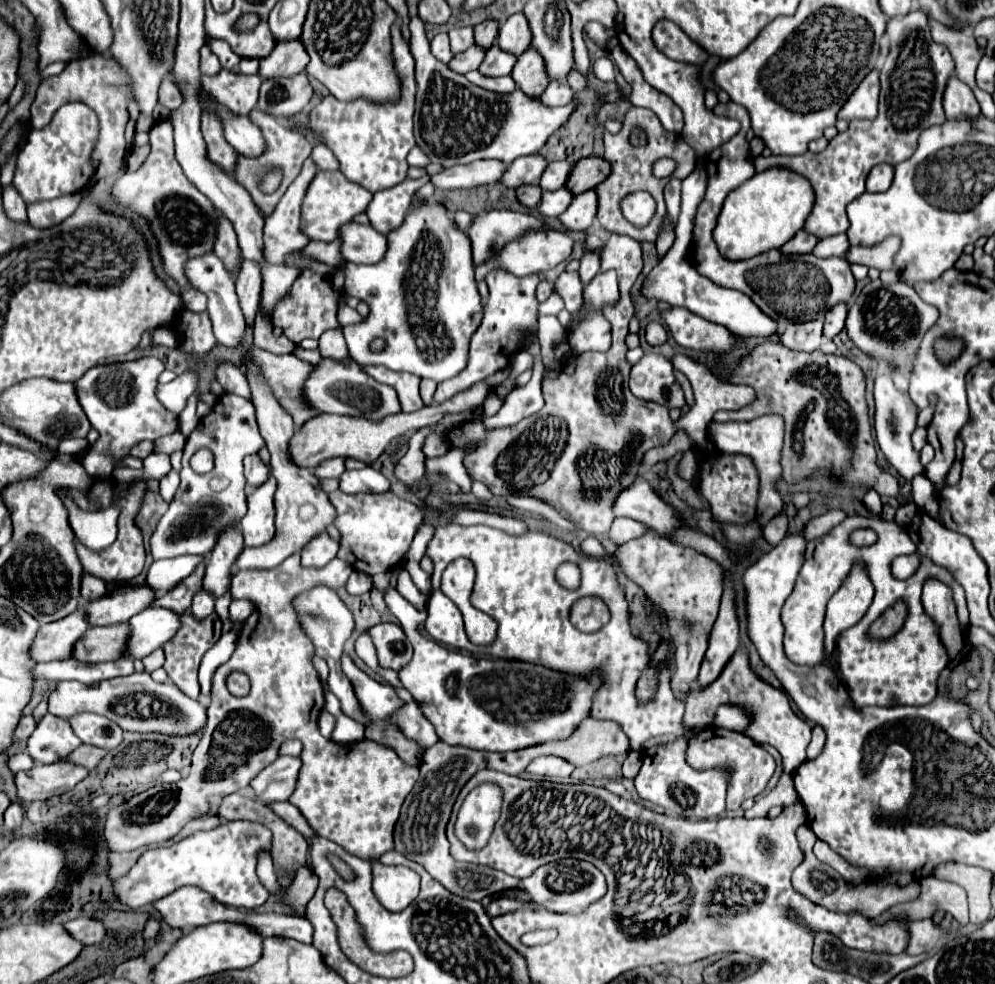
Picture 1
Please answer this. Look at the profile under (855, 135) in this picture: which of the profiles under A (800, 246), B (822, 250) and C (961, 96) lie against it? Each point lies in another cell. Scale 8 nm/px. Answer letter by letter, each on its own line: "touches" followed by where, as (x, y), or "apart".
A: touches (811, 233)
B: touches (832, 235)
C: touches (943, 96)

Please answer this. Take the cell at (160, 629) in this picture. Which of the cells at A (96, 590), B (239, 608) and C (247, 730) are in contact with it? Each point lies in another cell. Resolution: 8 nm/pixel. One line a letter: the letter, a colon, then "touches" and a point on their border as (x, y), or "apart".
A: apart
B: apart
C: apart

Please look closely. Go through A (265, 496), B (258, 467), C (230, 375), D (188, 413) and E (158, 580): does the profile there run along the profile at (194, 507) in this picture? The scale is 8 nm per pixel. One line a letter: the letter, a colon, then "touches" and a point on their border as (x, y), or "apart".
A: touches (246, 506)
B: touches (243, 468)
C: touches (238, 396)
D: touches (194, 428)
E: touches (179, 556)

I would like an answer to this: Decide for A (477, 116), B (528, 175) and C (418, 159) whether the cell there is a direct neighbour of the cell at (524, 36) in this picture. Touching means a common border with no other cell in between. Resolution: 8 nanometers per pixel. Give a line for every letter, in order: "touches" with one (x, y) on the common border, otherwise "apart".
A: apart
B: apart
C: apart

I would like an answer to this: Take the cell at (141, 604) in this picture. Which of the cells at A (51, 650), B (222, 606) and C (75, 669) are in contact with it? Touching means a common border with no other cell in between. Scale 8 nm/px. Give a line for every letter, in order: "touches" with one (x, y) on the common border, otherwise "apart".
A: touches (86, 616)
B: apart
C: apart

